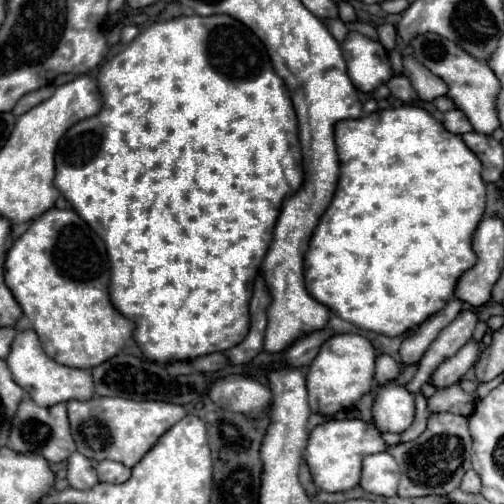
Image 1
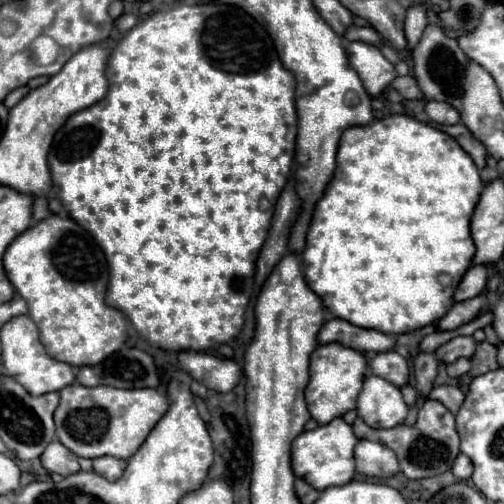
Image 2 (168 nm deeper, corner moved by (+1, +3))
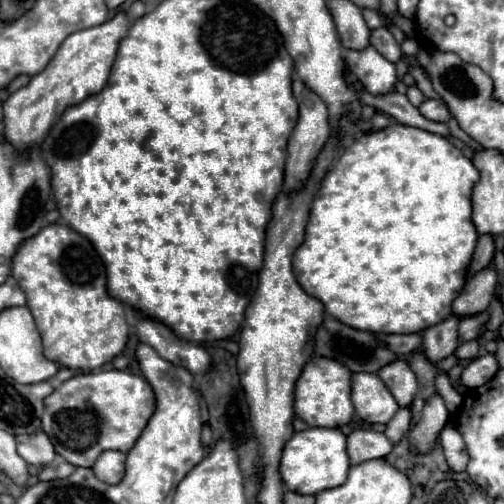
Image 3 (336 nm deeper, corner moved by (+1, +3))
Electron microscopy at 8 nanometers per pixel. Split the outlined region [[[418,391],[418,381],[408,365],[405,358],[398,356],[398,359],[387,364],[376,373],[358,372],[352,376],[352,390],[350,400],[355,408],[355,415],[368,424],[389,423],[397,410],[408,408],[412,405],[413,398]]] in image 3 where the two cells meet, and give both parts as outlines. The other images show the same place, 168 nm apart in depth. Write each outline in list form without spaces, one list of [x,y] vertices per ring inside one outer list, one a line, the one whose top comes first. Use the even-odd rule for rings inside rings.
[[[398,356],[392,364],[381,367],[376,375],[385,382],[386,388],[393,394],[400,408],[412,405],[418,391],[418,381],[405,358]]]
[[[376,373],[353,374],[350,400],[354,405],[355,415],[368,424],[389,423],[400,409],[393,394]]]

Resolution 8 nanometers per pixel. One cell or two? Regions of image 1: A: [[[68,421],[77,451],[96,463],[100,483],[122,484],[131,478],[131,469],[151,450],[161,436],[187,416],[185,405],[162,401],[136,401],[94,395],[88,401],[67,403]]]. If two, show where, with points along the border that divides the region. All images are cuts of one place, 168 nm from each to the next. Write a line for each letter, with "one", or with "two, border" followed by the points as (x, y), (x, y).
A: two, border (96, 463), (102, 459), (114, 459), (130, 469)

